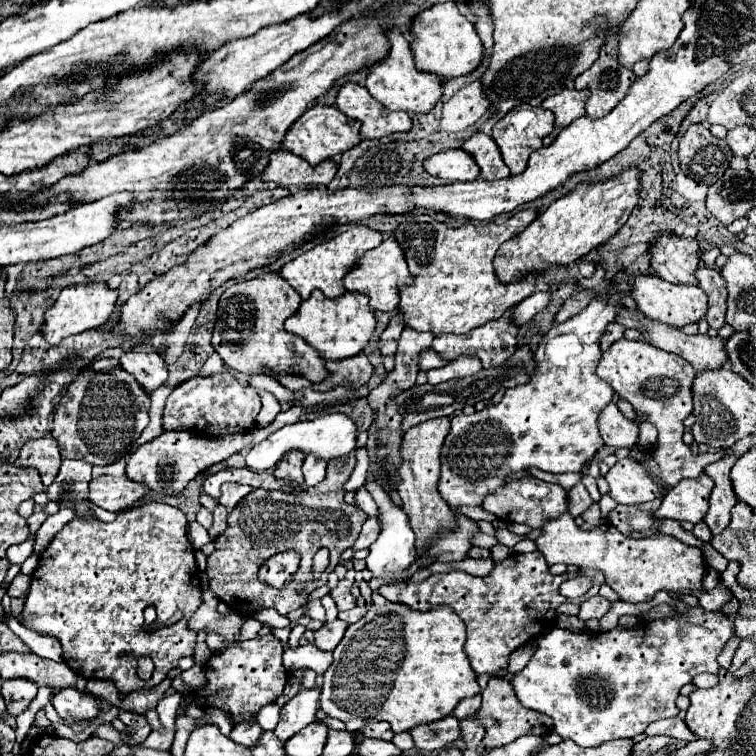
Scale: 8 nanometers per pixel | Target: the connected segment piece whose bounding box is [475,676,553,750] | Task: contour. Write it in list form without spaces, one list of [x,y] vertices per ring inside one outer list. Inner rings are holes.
[[[493,676],[487,684],[487,688],[481,692],[483,696],[483,704],[479,708],[479,714],[475,714],[475,720],[485,728],[485,738],[483,738],[483,746],[487,750],[505,746],[509,742],[513,742],[515,738],[523,736],[523,734],[539,734],[545,736],[551,730],[551,718],[541,714],[541,712],[533,712],[529,708],[523,708],[511,688],[511,682],[505,678],[497,678]]]

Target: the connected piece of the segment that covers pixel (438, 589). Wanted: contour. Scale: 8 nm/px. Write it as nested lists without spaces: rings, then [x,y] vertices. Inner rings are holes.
[[[539,550],[531,554],[511,554],[501,564],[495,564],[493,572],[485,578],[471,576],[461,570],[449,570],[445,574],[431,574],[427,580],[413,584],[413,582],[399,582],[399,584],[383,584],[379,594],[391,602],[407,604],[415,610],[431,610],[437,604],[451,606],[461,620],[465,622],[467,639],[464,651],[471,662],[475,674],[493,674],[497,670],[507,668],[507,656],[525,644],[529,638],[545,634],[555,624],[555,608],[563,602],[581,604],[585,598],[597,594],[599,586],[605,582],[603,574],[591,570],[593,586],[581,598],[569,600],[559,594],[561,582],[581,576],[585,572],[565,572],[553,576],[549,566]]]

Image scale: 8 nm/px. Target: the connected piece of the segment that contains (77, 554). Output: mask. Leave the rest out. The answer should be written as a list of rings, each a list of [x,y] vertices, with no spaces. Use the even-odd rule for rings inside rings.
[[[147,502],[143,506],[117,512],[117,518],[111,524],[97,518],[73,518],[61,532],[57,532],[51,544],[41,552],[39,566],[31,574],[31,588],[21,612],[21,624],[29,630],[59,638],[63,660],[73,672],[89,680],[113,680],[121,692],[133,692],[159,684],[171,668],[177,668],[179,658],[193,654],[197,634],[189,630],[187,622],[199,604],[201,584],[197,578],[193,544],[187,538],[185,514],[163,502]],[[147,606],[157,606],[159,628],[155,630],[147,630],[143,626],[143,610]],[[175,612],[181,612],[183,618],[167,626],[167,620]],[[143,656],[149,656],[155,664],[149,680],[141,680],[137,676],[137,662]]]

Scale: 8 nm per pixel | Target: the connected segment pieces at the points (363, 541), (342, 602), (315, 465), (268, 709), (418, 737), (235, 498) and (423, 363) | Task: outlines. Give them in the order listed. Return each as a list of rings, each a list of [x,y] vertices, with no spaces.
[[[367,518],[365,524],[363,524],[363,528],[361,528],[359,538],[357,538],[355,544],[353,544],[353,550],[369,548],[371,542],[377,538],[377,534],[379,534],[379,524],[377,524],[377,520],[375,520],[375,518]]]
[[[348,570],[345,578],[341,579],[337,586],[331,590],[331,598],[335,600],[339,610],[351,610],[355,606],[355,598],[351,596],[351,587],[355,580],[355,570]]]
[[[307,456],[305,462],[303,462],[303,480],[305,480],[305,486],[315,486],[319,484],[323,478],[325,478],[325,462],[315,458],[315,456]]]
[[[277,704],[263,706],[255,716],[255,722],[259,726],[263,726],[265,730],[273,730],[277,726],[277,720],[279,720],[279,706]]]
[[[449,714],[443,720],[415,726],[415,728],[411,728],[409,734],[415,742],[415,748],[433,752],[433,750],[447,748],[453,740],[459,738],[459,732],[461,732],[459,730],[459,720],[453,714]]]
[[[227,482],[227,484],[221,486],[221,498],[219,498],[219,502],[231,512],[231,510],[237,506],[237,502],[239,502],[241,498],[245,498],[251,490],[253,490],[251,486],[235,484],[235,482]]]
[[[427,348],[419,354],[419,370],[423,370],[423,372],[427,372],[431,368],[441,368],[445,364],[447,364],[447,360],[443,360],[433,348]]]

